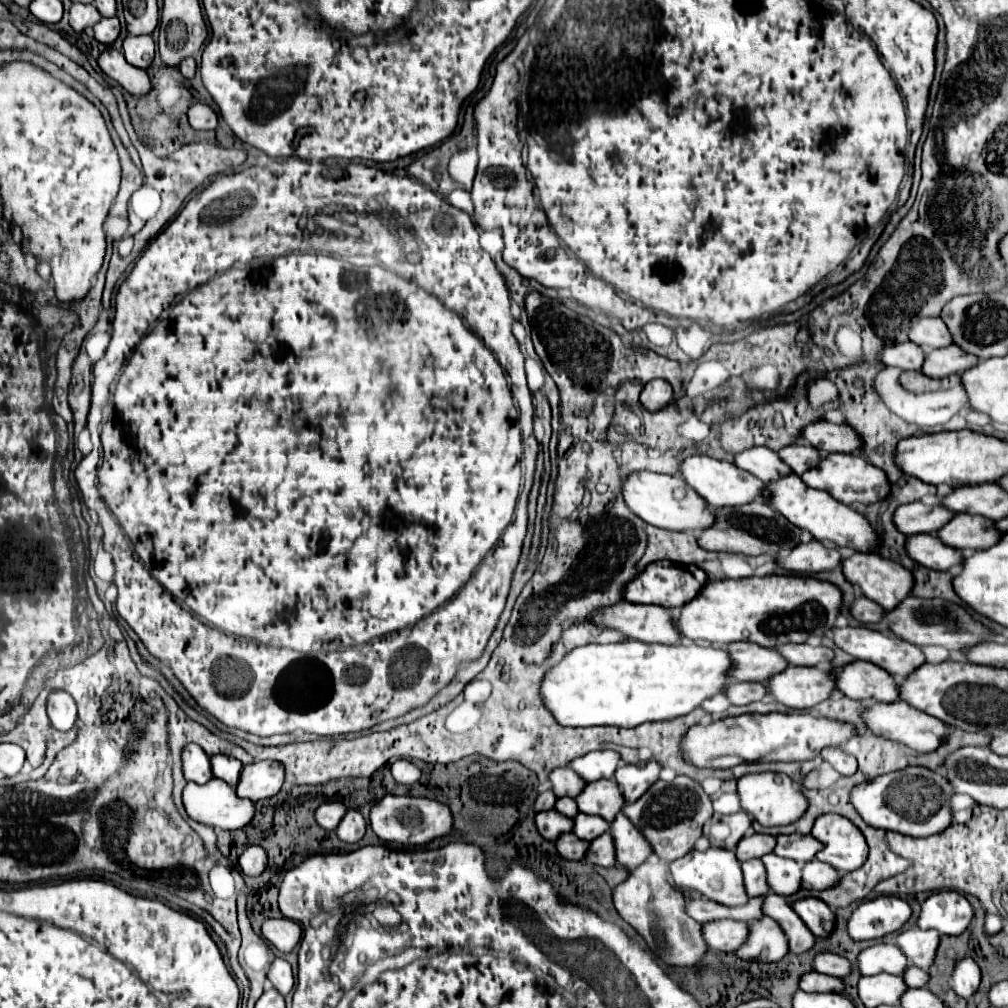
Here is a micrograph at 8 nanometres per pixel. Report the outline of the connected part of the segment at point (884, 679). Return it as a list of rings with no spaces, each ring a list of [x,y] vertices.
[[[854,661],[842,671],[834,671],[838,677],[838,689],[858,701],[876,701],[876,703],[896,703],[898,701],[898,683],[882,667],[870,665],[866,661]]]

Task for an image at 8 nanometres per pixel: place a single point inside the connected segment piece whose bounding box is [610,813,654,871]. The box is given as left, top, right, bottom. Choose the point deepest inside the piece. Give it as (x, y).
(632, 850)

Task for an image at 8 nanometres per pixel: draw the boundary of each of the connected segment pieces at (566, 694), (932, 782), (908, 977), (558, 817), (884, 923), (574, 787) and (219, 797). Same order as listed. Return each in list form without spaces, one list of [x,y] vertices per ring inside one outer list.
[[[628,641],[620,645],[586,645],[570,651],[544,679],[542,697],[550,713],[560,725],[590,727],[614,725],[636,727],[646,721],[666,721],[692,713],[702,701],[724,693],[730,683],[732,659],[726,649],[700,647],[700,645],[650,645],[642,641]]]
[[[910,765],[902,771],[886,773],[874,781],[866,781],[852,791],[852,803],[862,819],[878,829],[896,831],[914,837],[936,835],[952,825],[952,785],[940,771],[922,765]]]
[[[914,965],[908,967],[902,977],[904,977],[908,987],[924,987],[928,983],[928,979],[930,979],[930,975],[924,969],[916,969]]]
[[[556,809],[542,811],[536,815],[536,827],[544,839],[556,841],[562,833],[570,833],[570,829],[574,827],[574,819],[562,817],[562,813],[558,813]]]
[[[880,895],[876,899],[864,901],[848,921],[848,933],[852,939],[880,939],[900,927],[912,917],[912,909],[900,897]]]
[[[554,769],[554,773],[550,773],[550,781],[552,781],[552,789],[558,797],[578,797],[578,793],[586,787],[586,781],[582,781],[582,777],[578,777],[578,773],[574,773],[572,769]]]
[[[212,779],[206,785],[198,785],[198,783],[190,781],[182,791],[182,803],[184,803],[184,809],[190,819],[204,823],[204,825],[210,825],[210,827],[224,829],[224,831],[242,829],[254,817],[254,803],[240,799],[236,795],[236,791],[230,785],[226,785],[222,779]]]

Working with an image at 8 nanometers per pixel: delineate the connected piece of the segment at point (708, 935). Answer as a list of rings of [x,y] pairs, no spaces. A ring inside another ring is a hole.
[[[712,921],[702,927],[704,939],[710,949],[714,951],[724,951],[724,953],[734,953],[740,949],[740,945],[746,941],[748,933],[748,923],[742,921]]]

